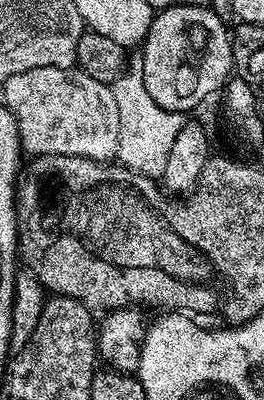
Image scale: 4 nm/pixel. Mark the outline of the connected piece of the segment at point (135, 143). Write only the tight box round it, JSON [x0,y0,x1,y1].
[113,68,185,175]

